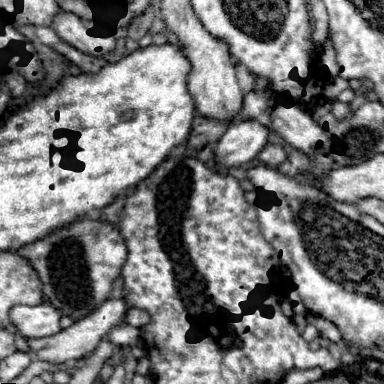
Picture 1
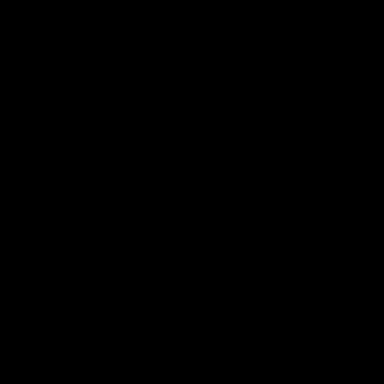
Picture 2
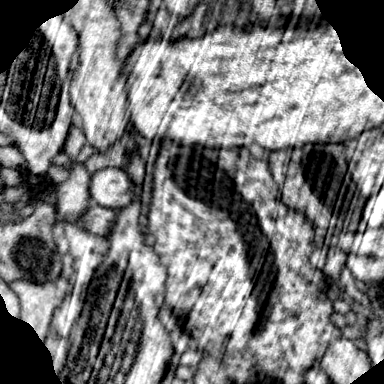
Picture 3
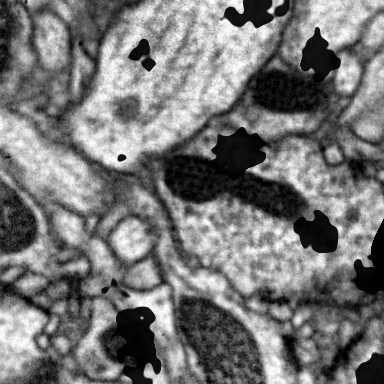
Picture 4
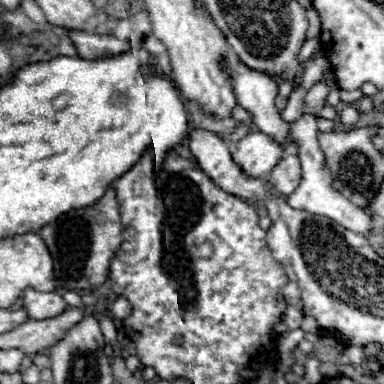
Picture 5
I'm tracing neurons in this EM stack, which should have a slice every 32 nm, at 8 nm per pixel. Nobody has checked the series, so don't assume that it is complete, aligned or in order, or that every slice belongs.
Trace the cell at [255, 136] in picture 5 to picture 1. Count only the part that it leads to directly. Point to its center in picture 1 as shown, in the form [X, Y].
[244, 140]

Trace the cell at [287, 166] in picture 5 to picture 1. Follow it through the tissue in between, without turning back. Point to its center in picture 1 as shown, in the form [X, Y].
[273, 155]

